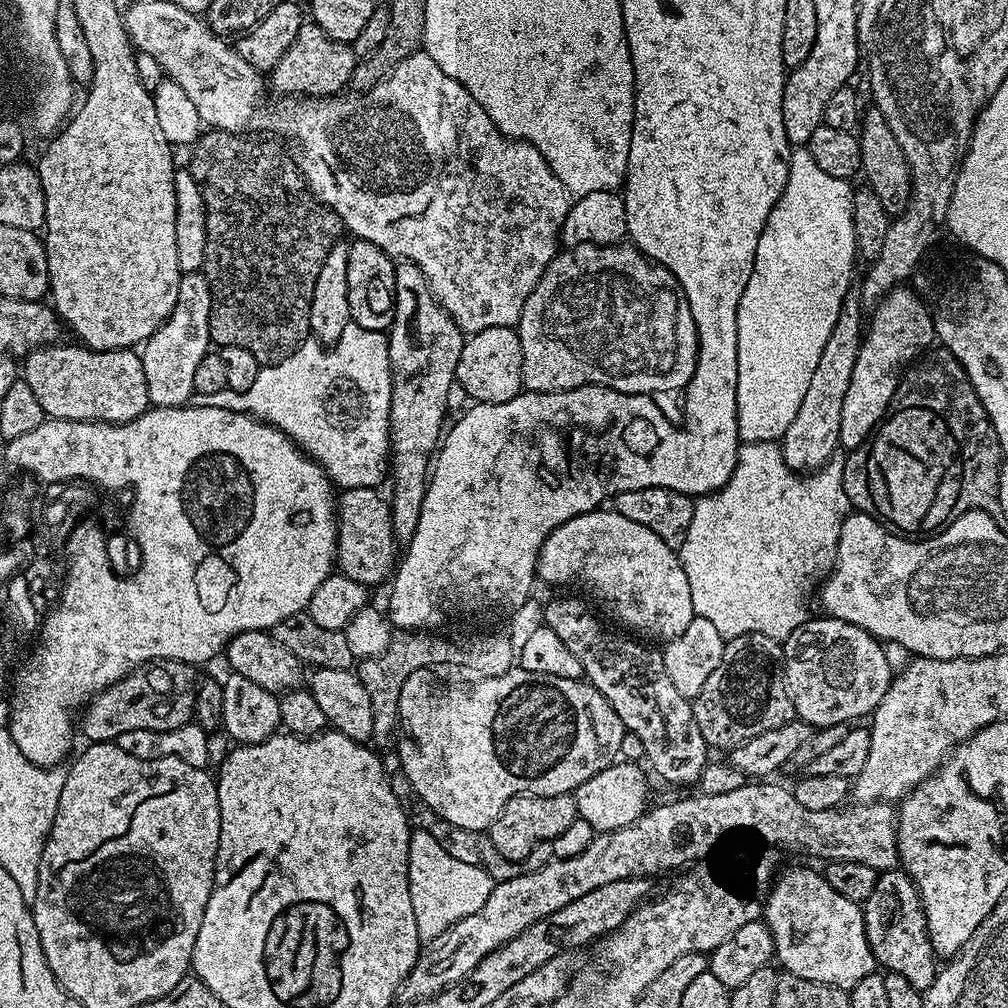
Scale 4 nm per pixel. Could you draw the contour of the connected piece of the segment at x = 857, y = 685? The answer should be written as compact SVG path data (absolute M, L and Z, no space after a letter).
M827 614L821 620L809 618L802 626L798 626L783 641L784 680L788 684L788 693L799 719L811 724L813 729L856 722L859 716L867 717L879 706L886 690L892 684L893 670L884 653L884 644L871 636L866 630L854 626L850 622L835 620Z

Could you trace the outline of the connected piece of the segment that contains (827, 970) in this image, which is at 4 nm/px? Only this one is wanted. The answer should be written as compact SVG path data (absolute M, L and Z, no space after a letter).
M792 868L783 872L767 893L762 913L774 938L774 956L778 964L780 960L779 967L798 978L845 990L851 990L866 974L877 971L876 958L866 936L863 907L838 894L819 871Z

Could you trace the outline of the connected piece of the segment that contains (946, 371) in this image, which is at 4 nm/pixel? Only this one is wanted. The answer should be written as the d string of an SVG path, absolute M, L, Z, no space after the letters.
M947 350L936 351L929 351L927 354L919 357L909 367L908 371L900 377L900 385L890 402L888 413L881 420L880 425L872 431L872 437L866 442L862 442L862 446L851 449L847 453L844 462L844 489L848 495L849 505L855 511L864 512L870 518L874 518L879 524L884 525L885 528L890 528L893 532L903 534L909 538L916 538L921 534L935 533L937 530L951 524L957 516L973 510L989 512L994 519L1003 521L1002 508L999 505L998 498L998 480L999 470L1002 465L1002 453L1000 443L996 437L996 431L986 414L986 410L982 406L982 402L978 398L978 394L974 390L974 386L970 382L970 378L966 374L966 370L958 362L958 358L954 358L954 354Z

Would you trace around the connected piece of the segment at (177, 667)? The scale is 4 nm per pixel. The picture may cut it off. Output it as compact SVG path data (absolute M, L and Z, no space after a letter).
M153 660L104 688L88 701L84 732L92 742L115 742L126 730L174 730L193 719L197 669L177 660Z

